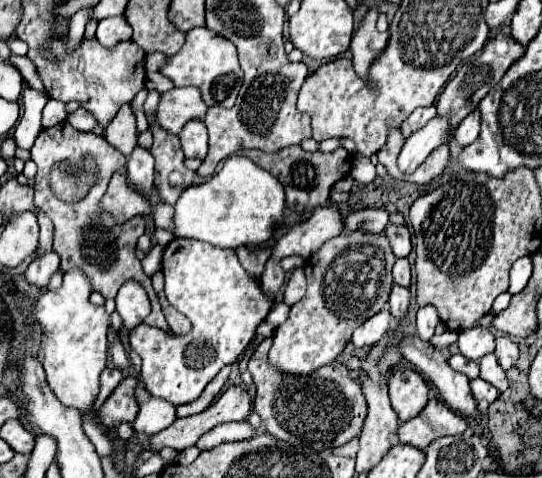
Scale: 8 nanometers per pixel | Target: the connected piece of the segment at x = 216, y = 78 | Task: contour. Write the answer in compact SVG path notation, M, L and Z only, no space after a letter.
M192 28L190 32L186 32L184 46L166 60L166 64L160 68L160 74L170 78L174 86L196 86L208 106L222 108L234 106L242 80L242 68L238 64L236 46L222 36L216 36L216 32L208 28Z

